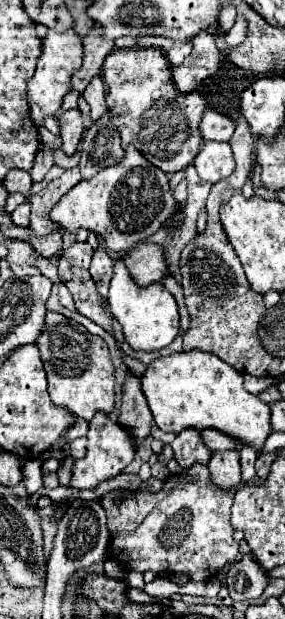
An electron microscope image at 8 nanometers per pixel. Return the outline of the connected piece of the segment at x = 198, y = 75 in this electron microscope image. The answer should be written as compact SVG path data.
M209 32L197 34L191 54L185 62L173 68L173 80L179 92L193 92L205 78L213 76L219 70L219 50L215 38Z

